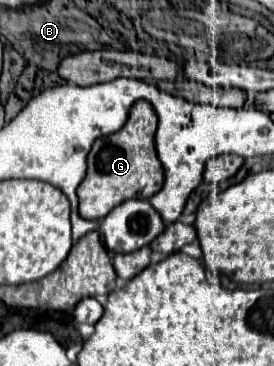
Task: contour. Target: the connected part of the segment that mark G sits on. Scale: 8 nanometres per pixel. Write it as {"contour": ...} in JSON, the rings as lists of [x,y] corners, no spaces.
{"contour":[[[136,101],[130,109],[126,125],[94,141],[92,151],[88,153],[88,173],[78,187],[80,215],[84,219],[104,219],[118,203],[126,199],[150,199],[164,185],[164,169],[156,155],[156,127],[158,115],[148,101]]]}

